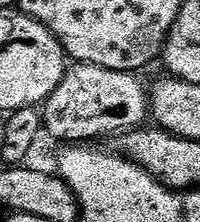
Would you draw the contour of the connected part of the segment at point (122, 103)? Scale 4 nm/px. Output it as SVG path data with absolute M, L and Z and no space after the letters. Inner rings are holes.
M71 64L60 87L44 102L41 115L45 132L66 141L62 143L94 143L97 137L113 138L143 128L150 113L150 99L148 85L140 78L138 73L112 71L99 65Z

